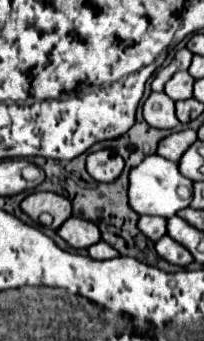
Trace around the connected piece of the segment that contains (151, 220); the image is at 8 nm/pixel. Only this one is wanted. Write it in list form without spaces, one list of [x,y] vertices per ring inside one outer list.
[[[140,216],[138,228],[150,238],[150,240],[160,240],[166,234],[166,218],[162,216]]]

